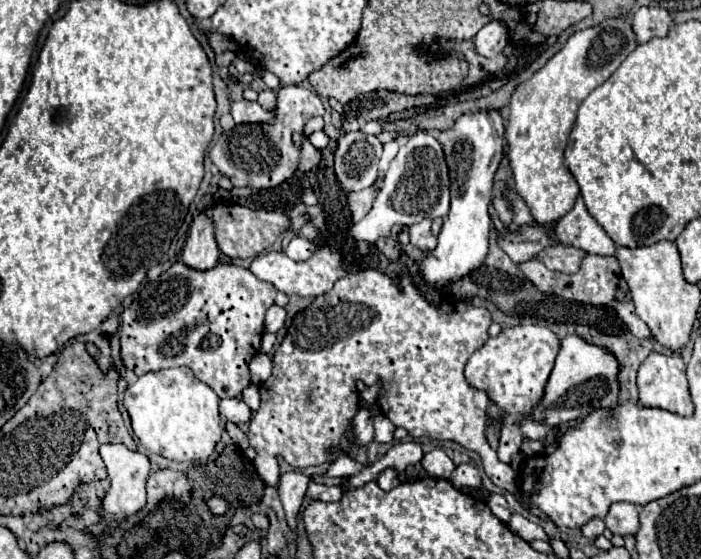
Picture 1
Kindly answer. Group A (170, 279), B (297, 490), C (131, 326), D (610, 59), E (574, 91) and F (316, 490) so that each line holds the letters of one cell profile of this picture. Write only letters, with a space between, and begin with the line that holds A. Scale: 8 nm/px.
A C
B
D E
F

